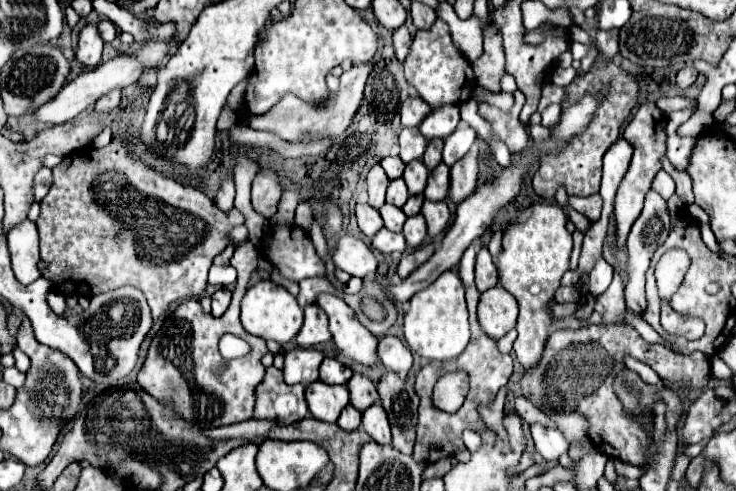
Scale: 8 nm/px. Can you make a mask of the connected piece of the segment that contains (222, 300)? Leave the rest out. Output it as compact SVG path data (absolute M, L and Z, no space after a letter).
M221 288L221 290L217 290L215 294L213 294L213 310L211 310L211 314L213 316L223 316L223 312L227 310L227 306L229 306L229 302L231 302L231 290L227 290L227 288Z

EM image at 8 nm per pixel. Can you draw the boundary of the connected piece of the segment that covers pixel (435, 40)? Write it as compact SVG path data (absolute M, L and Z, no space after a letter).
M437 19L425 38L413 40L411 50L405 58L405 80L431 108L439 108L445 104L463 104L471 96L475 86L473 68L453 46L449 27L443 20Z

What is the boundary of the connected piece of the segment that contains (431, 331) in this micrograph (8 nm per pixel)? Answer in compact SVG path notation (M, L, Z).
M443 272L431 286L419 290L409 300L409 310L403 322L403 336L409 344L409 350L437 362L447 362L457 358L469 344L469 320L465 306L465 290L457 272Z

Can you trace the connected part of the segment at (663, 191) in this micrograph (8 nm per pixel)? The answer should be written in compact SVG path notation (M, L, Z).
M659 170L655 180L653 180L653 190L659 192L665 200L669 200L675 194L675 182L673 182L673 178L665 170Z

